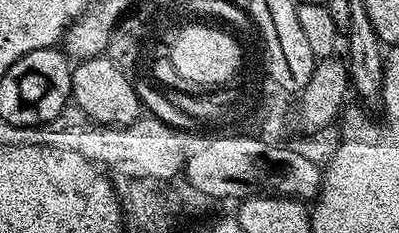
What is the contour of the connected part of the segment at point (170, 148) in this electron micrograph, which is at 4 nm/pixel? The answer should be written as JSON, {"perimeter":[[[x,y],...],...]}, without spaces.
{"perimeter":[[[74,105],[64,107],[63,112],[53,122],[46,124],[43,133],[41,139],[46,146],[81,153],[81,157],[85,157],[100,168],[108,172],[116,171],[115,175],[119,177],[147,176],[171,181],[178,171],[180,174],[184,170],[185,156],[189,151],[188,132],[180,131],[177,127],[170,127],[168,123],[162,123],[160,119],[140,117],[136,123],[130,123],[124,127],[110,127],[104,123],[85,122],[83,111]]]}

